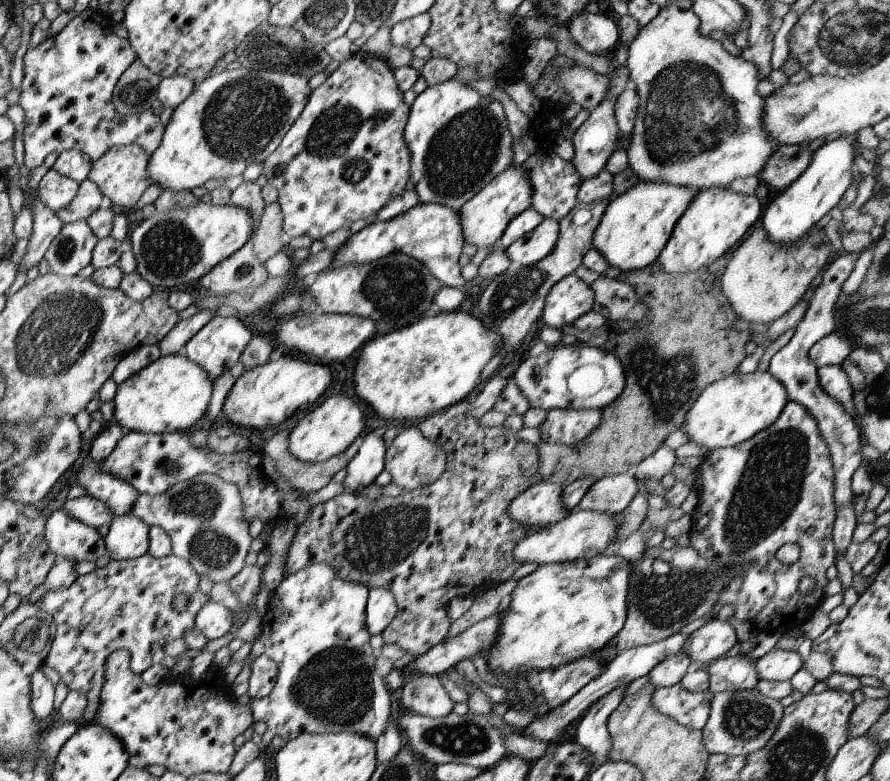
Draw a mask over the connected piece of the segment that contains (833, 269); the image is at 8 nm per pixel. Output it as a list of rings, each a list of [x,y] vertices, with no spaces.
[[[843,251],[839,255],[832,264],[827,264],[825,270],[822,270],[821,283],[814,289],[811,301],[808,304],[807,310],[805,310],[805,315],[795,327],[795,332],[789,342],[771,356],[767,372],[783,384],[788,401],[798,403],[813,416],[813,419],[817,422],[820,436],[827,444],[835,472],[833,499],[836,516],[832,529],[832,542],[835,552],[844,554],[851,542],[852,533],[856,526],[851,503],[854,495],[850,490],[850,476],[863,462],[860,450],[860,434],[857,428],[855,428],[852,416],[847,415],[841,404],[827,396],[819,387],[816,374],[817,369],[808,360],[809,348],[817,340],[828,336],[834,330],[832,312],[835,310],[835,306],[840,303],[841,299],[839,296],[843,282],[849,277],[858,258],[855,254]]]

